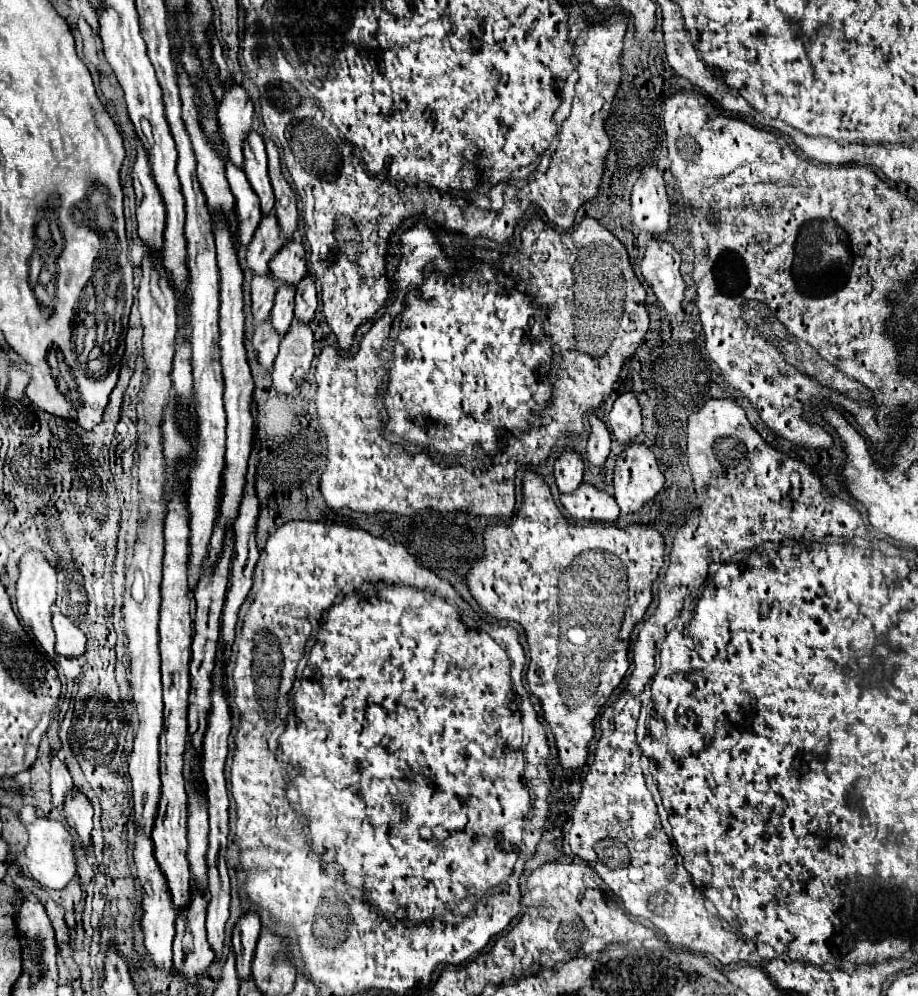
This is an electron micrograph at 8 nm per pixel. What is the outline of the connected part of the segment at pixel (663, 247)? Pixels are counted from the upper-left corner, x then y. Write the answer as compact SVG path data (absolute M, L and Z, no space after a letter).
M652 239L648 243L646 255L640 263L640 271L650 283L658 303L666 309L666 313L678 313L682 309L686 283L678 267L680 255L670 243L658 239Z

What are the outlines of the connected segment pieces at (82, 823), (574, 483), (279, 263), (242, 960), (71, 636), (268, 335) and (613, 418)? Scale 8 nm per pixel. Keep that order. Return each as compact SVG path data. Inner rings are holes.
M74 791L66 797L64 801L64 811L66 811L66 821L70 829L80 837L80 845L86 851L90 847L90 833L92 833L92 805L90 801Z
M570 449L562 453L554 463L554 477L560 493L574 493L582 483L582 473L584 473L584 463L580 455Z
M300 241L286 243L280 253L270 261L270 275L276 283L298 285L306 275L306 249Z
M248 913L242 919L238 919L232 931L232 945L236 953L236 971L242 979L250 979L250 965L258 939L260 939L260 917L256 913Z
M56 607L52 609L52 627L56 633L56 653L64 657L76 657L84 653L86 649L84 633L74 623L70 623L70 619L62 615Z
M262 323L254 331L252 345L254 345L254 351L256 351L258 365L266 373L270 373L272 371L272 365L274 365L274 357L278 355L278 345L280 345L280 337L276 335L276 331L272 329L270 323Z
M622 393L616 401L614 407L608 415L610 429L614 439L620 445L630 445L640 433L642 433L642 415L640 415L640 405L634 393Z

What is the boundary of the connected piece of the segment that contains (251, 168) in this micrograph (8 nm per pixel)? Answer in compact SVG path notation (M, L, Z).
M252 131L244 143L244 157L246 157L244 171L254 193L260 199L262 215L270 215L274 211L274 193L268 181L268 159L266 159L264 141L256 131Z

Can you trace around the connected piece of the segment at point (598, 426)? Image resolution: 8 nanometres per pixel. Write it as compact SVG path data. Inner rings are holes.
M592 413L590 415L590 439L588 439L588 447L586 447L586 457L588 463L594 467L602 467L604 461L610 455L610 433L606 429L606 425Z

